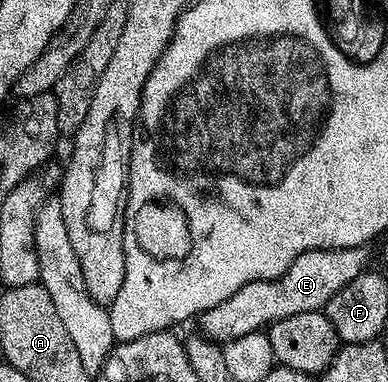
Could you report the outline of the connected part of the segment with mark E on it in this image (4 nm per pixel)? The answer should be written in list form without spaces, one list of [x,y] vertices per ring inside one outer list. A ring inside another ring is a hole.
[[[362,245],[350,248],[318,248],[306,251],[293,260],[288,268],[276,280],[257,280],[246,283],[232,297],[224,299],[210,307],[200,317],[201,333],[218,343],[226,343],[233,338],[261,331],[280,318],[293,314],[317,312],[325,309],[333,294],[338,293],[353,278],[367,269],[371,247]]]

